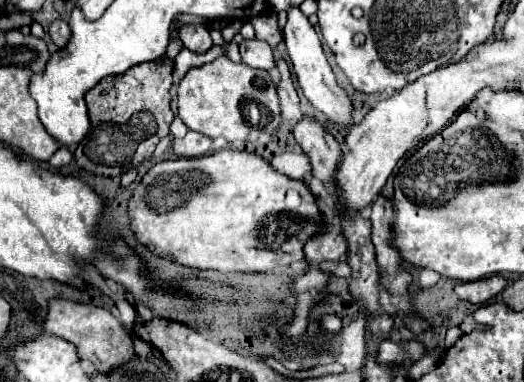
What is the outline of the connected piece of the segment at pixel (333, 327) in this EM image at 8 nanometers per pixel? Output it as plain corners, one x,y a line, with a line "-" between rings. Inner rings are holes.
321,315
321,317
319,317
319,327
333,337
333,335
337,335
337,333
341,331
343,321
341,321
341,317
337,317
337,315

